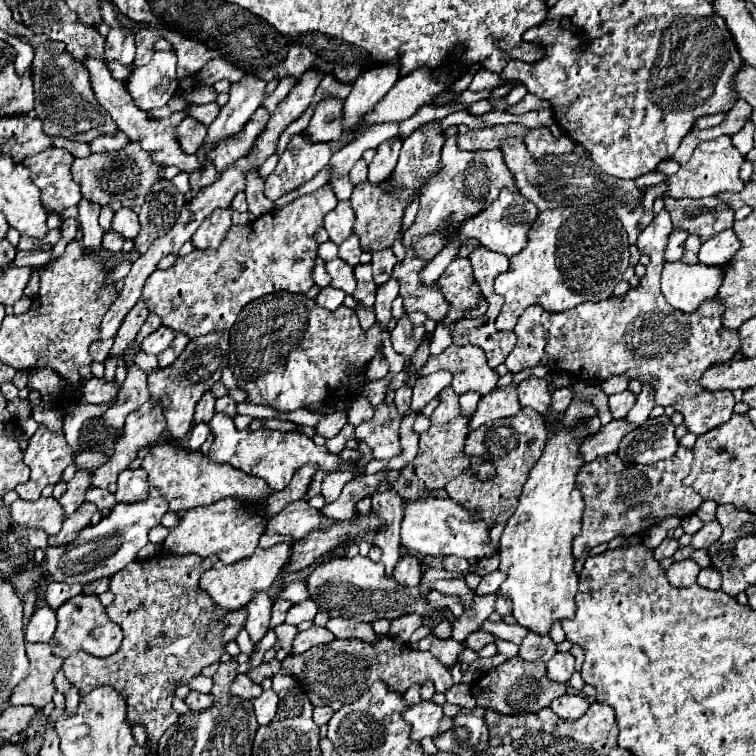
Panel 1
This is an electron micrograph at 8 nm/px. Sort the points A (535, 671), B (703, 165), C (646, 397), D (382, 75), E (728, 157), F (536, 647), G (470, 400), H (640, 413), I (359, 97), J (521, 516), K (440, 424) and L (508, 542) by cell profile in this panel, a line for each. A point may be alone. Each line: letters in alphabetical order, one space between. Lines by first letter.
A
B E
C H
D I
F
G
J L
K

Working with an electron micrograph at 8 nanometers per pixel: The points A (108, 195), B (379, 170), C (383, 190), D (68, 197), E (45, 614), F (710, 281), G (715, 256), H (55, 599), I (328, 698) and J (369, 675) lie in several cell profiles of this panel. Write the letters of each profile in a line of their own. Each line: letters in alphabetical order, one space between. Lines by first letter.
A
B
C
D
E
F
G
H
I J

